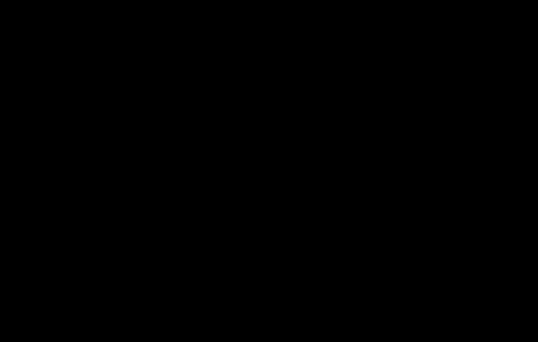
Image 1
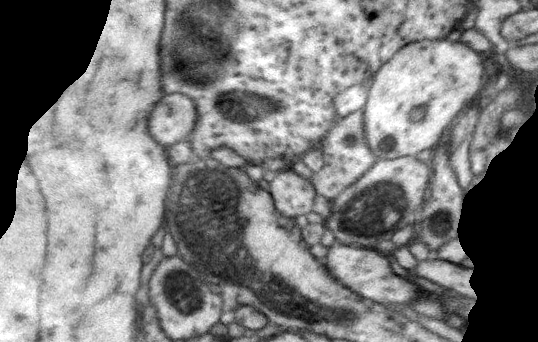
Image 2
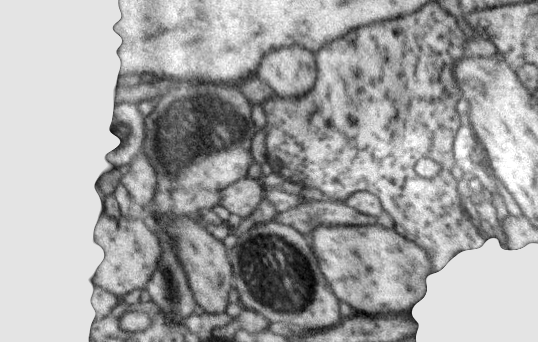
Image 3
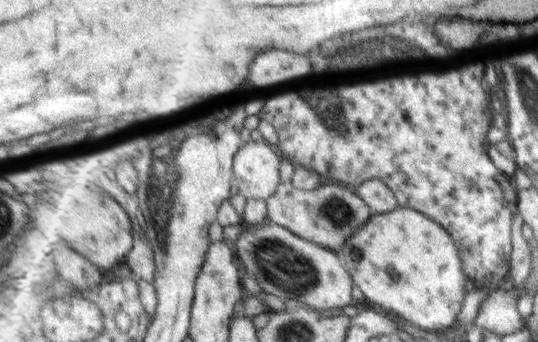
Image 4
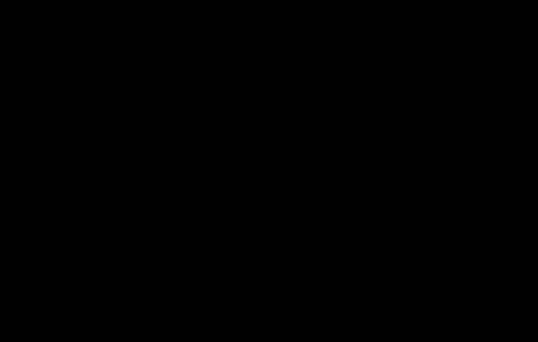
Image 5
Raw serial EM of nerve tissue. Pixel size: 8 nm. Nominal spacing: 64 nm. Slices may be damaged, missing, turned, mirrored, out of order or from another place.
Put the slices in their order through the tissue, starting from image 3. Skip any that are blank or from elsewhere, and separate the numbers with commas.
3, 2, 4

